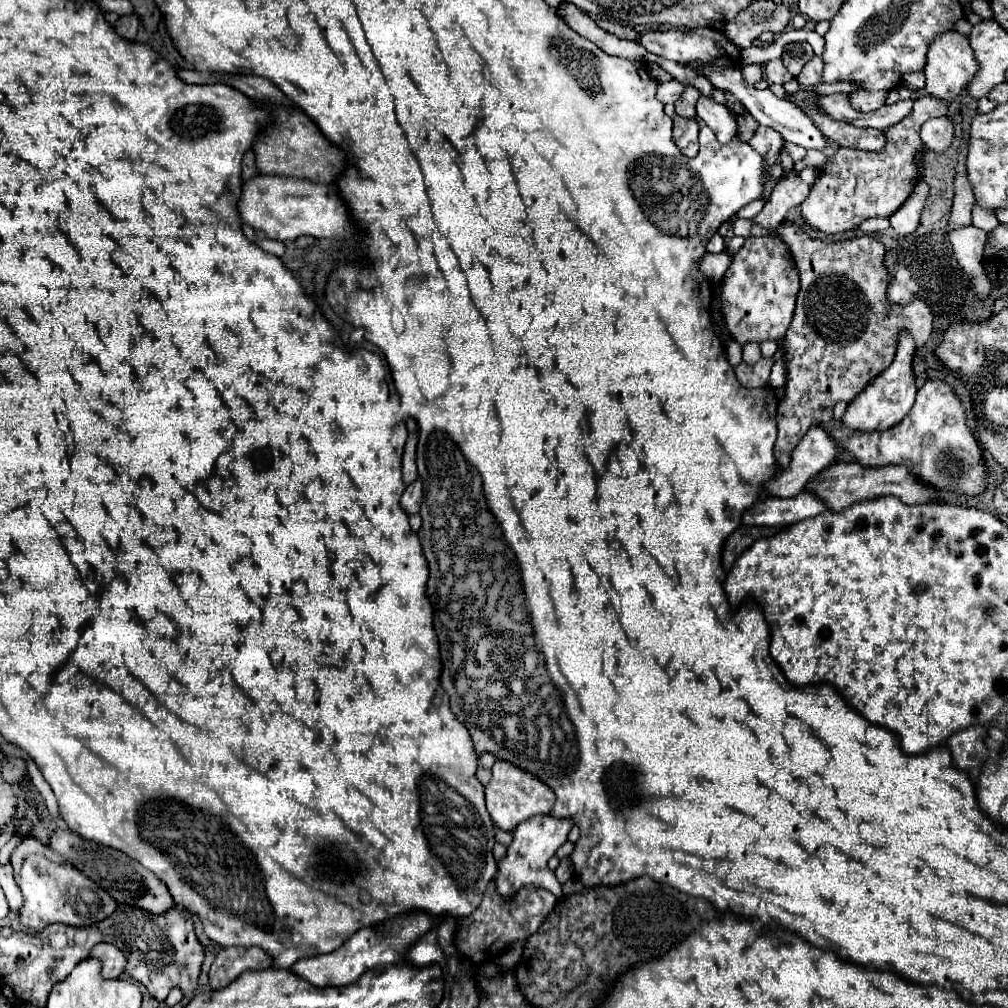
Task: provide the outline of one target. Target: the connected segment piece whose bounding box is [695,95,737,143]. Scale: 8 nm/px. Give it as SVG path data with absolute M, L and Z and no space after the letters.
M701 95L697 99L695 109L697 109L697 117L701 117L703 123L713 129L713 133L717 135L717 139L721 143L727 143L729 139L733 139L737 135L735 117L729 113L729 109L725 105L719 105L713 97Z

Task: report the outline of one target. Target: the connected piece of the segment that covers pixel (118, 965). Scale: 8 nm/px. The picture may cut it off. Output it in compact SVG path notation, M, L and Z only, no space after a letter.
M97 943L91 949L89 957L95 957L101 961L103 979L115 979L125 969L125 955L121 955L121 951L109 943Z

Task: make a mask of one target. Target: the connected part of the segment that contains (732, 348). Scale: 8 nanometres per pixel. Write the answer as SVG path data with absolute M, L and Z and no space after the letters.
M731 339L731 341L727 343L727 347L725 347L725 353L727 353L729 365L735 369L735 367L741 363L741 345Z

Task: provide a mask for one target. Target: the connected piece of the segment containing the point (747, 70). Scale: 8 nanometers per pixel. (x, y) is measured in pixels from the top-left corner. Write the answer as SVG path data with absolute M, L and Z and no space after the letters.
M756 64L744 66L742 68L742 76L747 83L754 85L763 77L761 66Z

